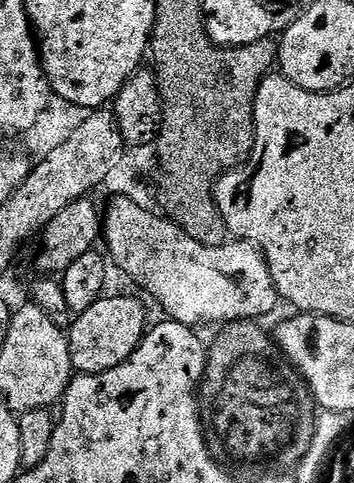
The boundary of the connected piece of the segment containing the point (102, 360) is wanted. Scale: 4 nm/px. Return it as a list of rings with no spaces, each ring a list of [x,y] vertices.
[[[101,296],[88,310],[79,314],[72,330],[67,330],[72,367],[77,374],[110,371],[126,363],[144,341],[150,320],[148,321],[148,313],[144,310],[143,303],[135,301],[132,297],[108,296]]]

